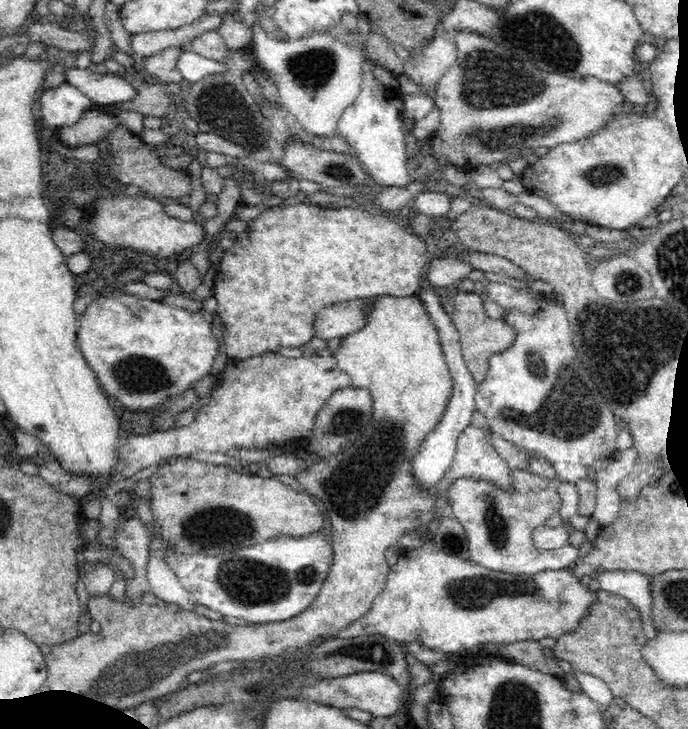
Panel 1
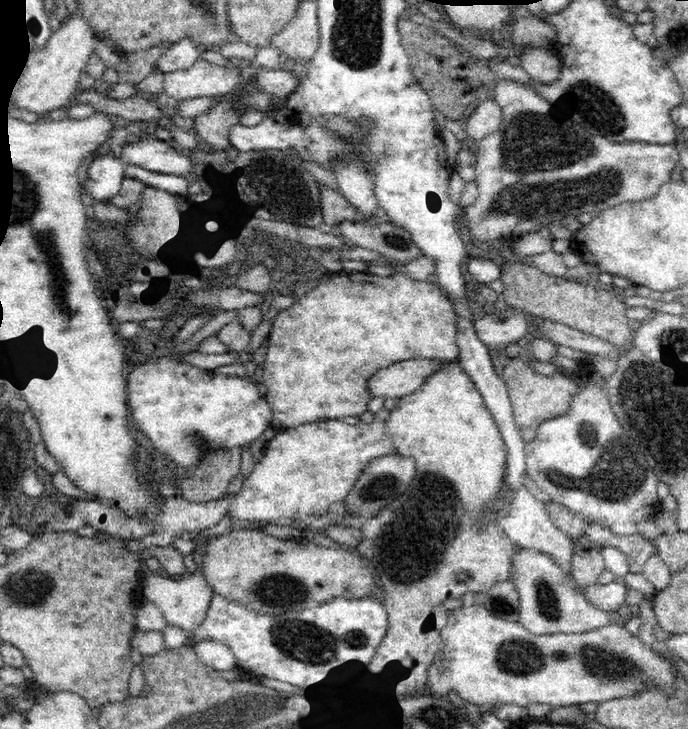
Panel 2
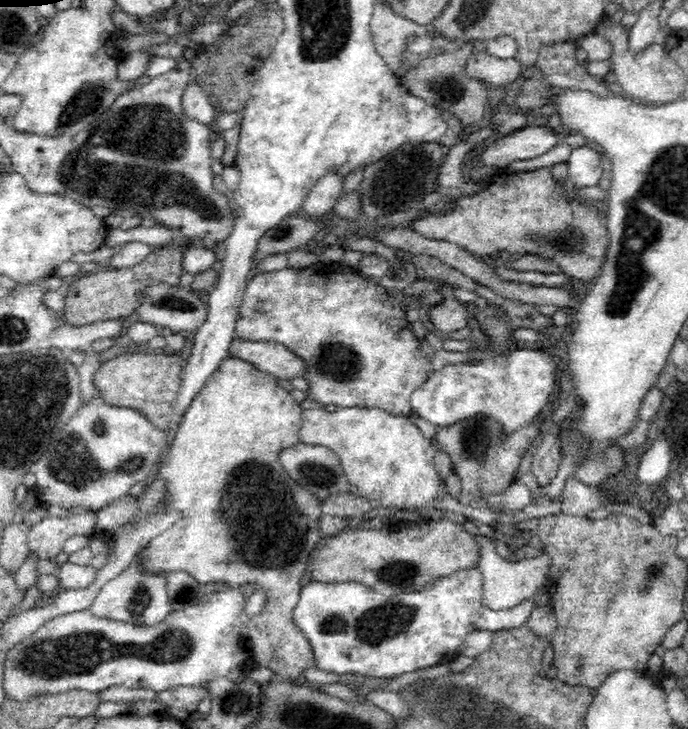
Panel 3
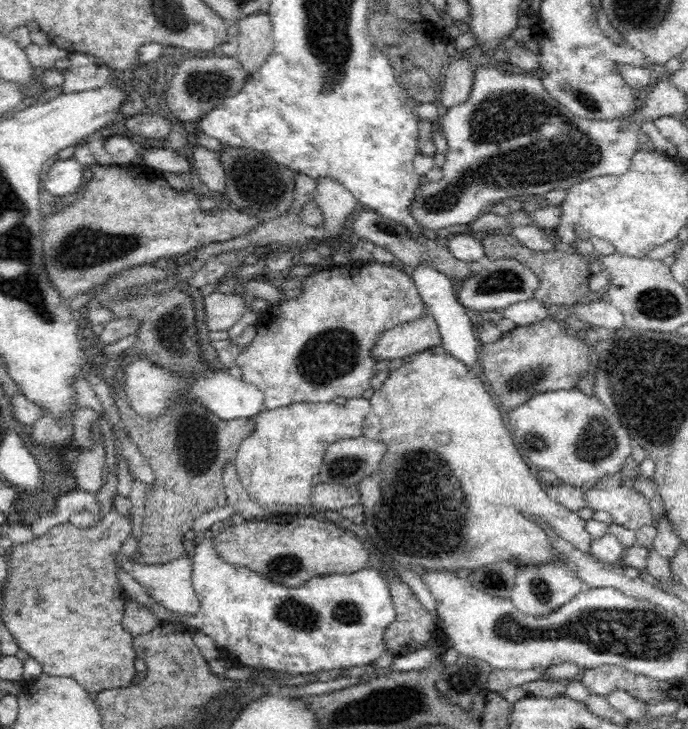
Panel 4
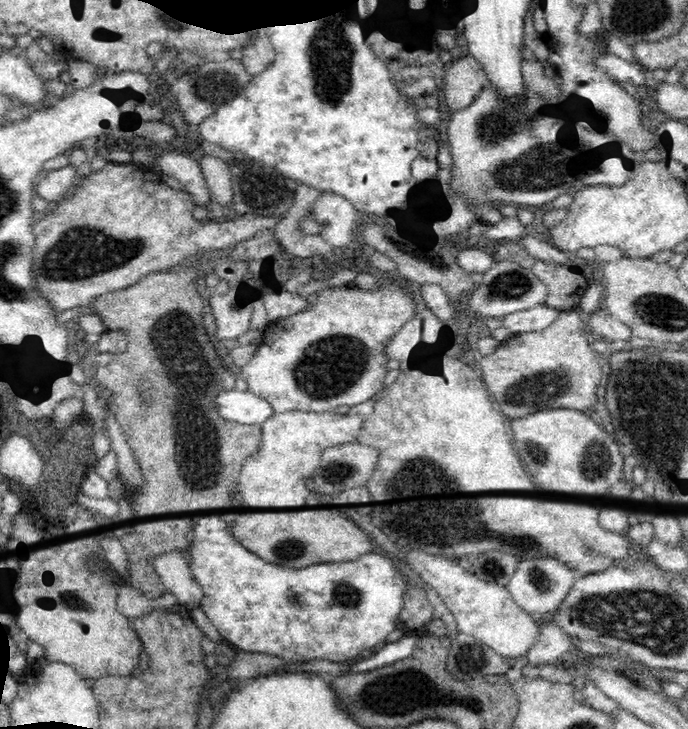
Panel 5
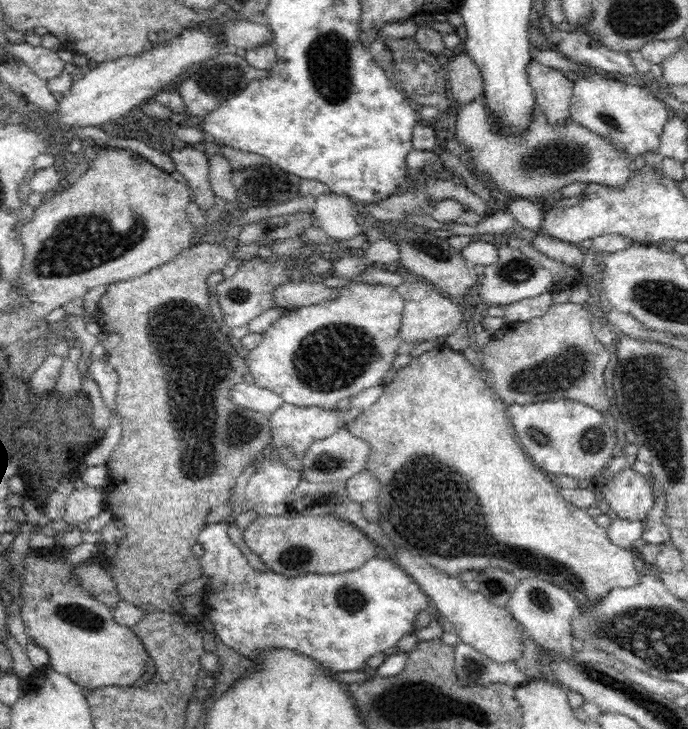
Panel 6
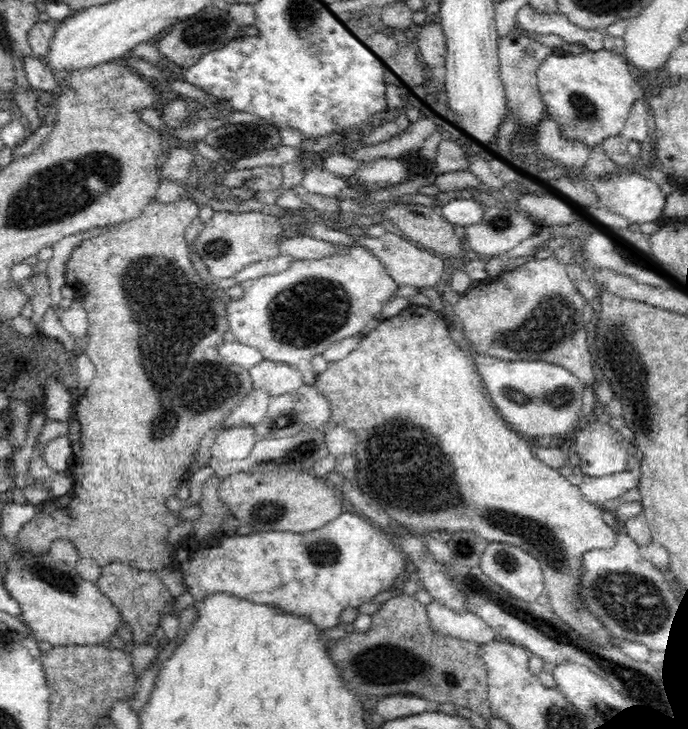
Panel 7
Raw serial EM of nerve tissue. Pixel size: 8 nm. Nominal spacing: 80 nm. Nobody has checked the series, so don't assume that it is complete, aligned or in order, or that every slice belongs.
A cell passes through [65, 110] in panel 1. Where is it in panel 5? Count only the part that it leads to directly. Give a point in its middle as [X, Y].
[58, 184]

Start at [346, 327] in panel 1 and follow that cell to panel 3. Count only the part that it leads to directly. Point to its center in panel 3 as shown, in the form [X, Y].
[275, 360]

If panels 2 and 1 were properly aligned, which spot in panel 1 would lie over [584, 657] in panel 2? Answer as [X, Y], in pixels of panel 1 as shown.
[534, 595]

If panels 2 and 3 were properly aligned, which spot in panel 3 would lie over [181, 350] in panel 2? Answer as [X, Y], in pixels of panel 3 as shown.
[506, 336]

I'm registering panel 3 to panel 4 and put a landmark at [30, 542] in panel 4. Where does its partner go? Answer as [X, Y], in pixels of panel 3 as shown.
[645, 530]

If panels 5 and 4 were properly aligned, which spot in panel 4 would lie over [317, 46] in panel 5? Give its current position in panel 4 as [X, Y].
[317, 43]

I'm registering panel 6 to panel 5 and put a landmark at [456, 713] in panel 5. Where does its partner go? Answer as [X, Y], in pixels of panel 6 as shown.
[457, 724]

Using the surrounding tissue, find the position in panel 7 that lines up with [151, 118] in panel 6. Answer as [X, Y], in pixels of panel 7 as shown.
[126, 72]

